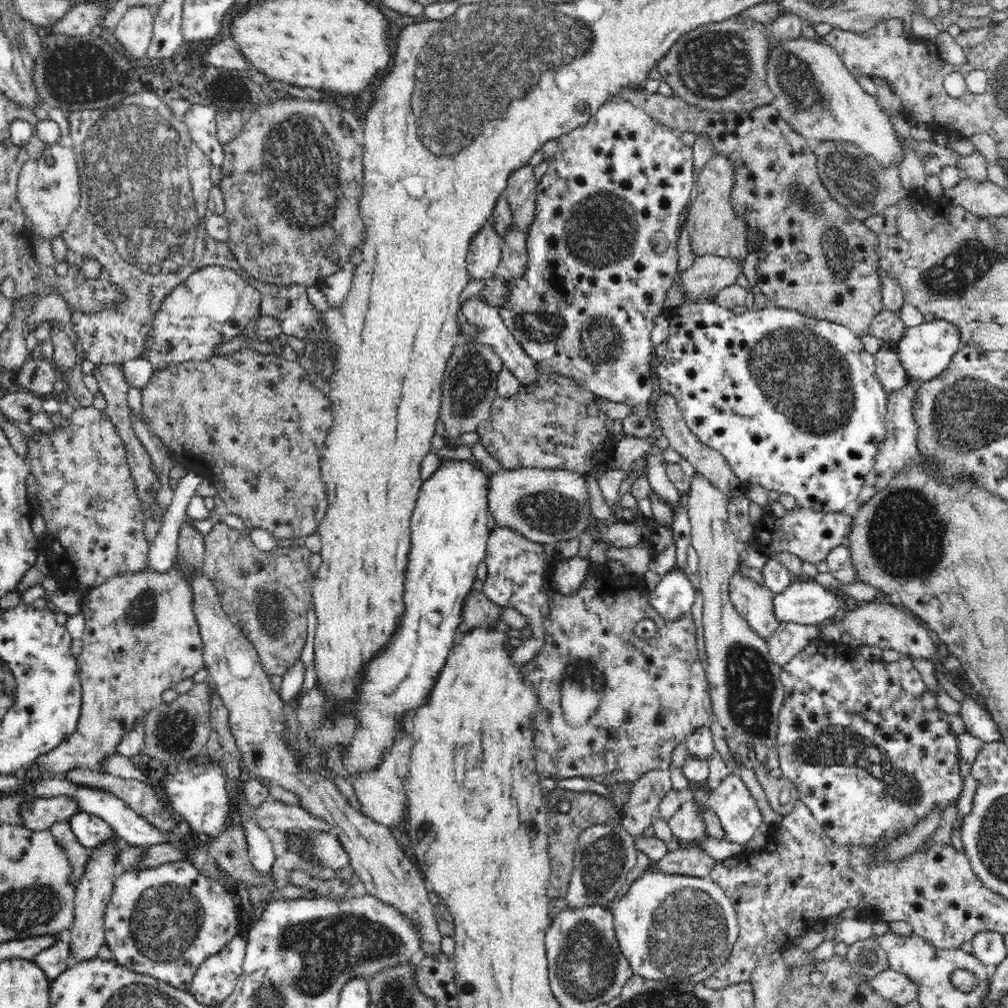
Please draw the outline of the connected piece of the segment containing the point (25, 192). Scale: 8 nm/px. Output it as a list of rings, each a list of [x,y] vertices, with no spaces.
[[[68,142],[55,143],[44,148],[42,156],[23,162],[16,180],[16,197],[26,218],[32,223],[35,235],[50,242],[56,236],[65,236],[70,228],[71,216],[83,197],[74,147]]]

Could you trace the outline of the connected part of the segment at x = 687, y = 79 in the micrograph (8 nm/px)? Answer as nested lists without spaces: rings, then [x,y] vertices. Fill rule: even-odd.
[[[735,15],[722,22],[699,26],[680,36],[673,47],[656,63],[656,68],[663,80],[671,86],[673,95],[684,99],[686,103],[707,111],[739,113],[772,104],[775,96],[767,85],[766,76],[768,55],[766,25],[749,17]]]

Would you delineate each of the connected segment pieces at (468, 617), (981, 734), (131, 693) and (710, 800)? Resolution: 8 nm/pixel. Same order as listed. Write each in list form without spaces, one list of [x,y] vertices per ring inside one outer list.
[[[472,589],[465,598],[462,612],[462,624],[458,626],[458,635],[474,630],[474,628],[501,626],[502,607],[492,602],[483,591]]]
[[[972,695],[961,703],[959,714],[965,722],[966,730],[972,736],[982,739],[985,743],[1002,741],[1002,734],[998,731],[998,725],[980,699]]]
[[[187,515],[178,530],[178,553],[182,561],[180,568],[168,572],[156,572],[148,566],[138,572],[125,572],[111,576],[99,587],[94,587],[81,606],[85,617],[82,652],[77,656],[81,680],[82,704],[74,735],[67,736],[54,750],[39,756],[35,764],[51,776],[77,768],[101,770],[101,762],[111,754],[118,753],[117,746],[122,736],[141,726],[147,712],[156,708],[162,700],[162,692],[174,688],[182,680],[190,678],[205,668],[203,661],[203,642],[194,615],[191,574],[202,571],[204,556],[204,535],[191,524]]]
[[[738,773],[728,775],[721,784],[718,785],[716,790],[712,790],[709,793],[704,792],[702,787],[693,787],[690,789],[690,792],[696,803],[704,804],[711,812],[716,814],[716,817],[718,817],[722,824],[722,829],[724,829],[724,835],[726,835],[724,839],[728,842],[746,846],[754,834],[756,834],[760,825],[765,824],[763,815],[760,813],[754,797]]]

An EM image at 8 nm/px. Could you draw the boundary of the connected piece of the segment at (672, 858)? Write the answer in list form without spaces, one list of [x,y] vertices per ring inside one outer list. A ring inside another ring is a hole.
[[[676,845],[658,862],[650,862],[648,867],[658,867],[666,874],[680,874],[686,876],[709,878],[714,868],[714,860],[711,851],[701,850],[697,847],[685,849]]]

